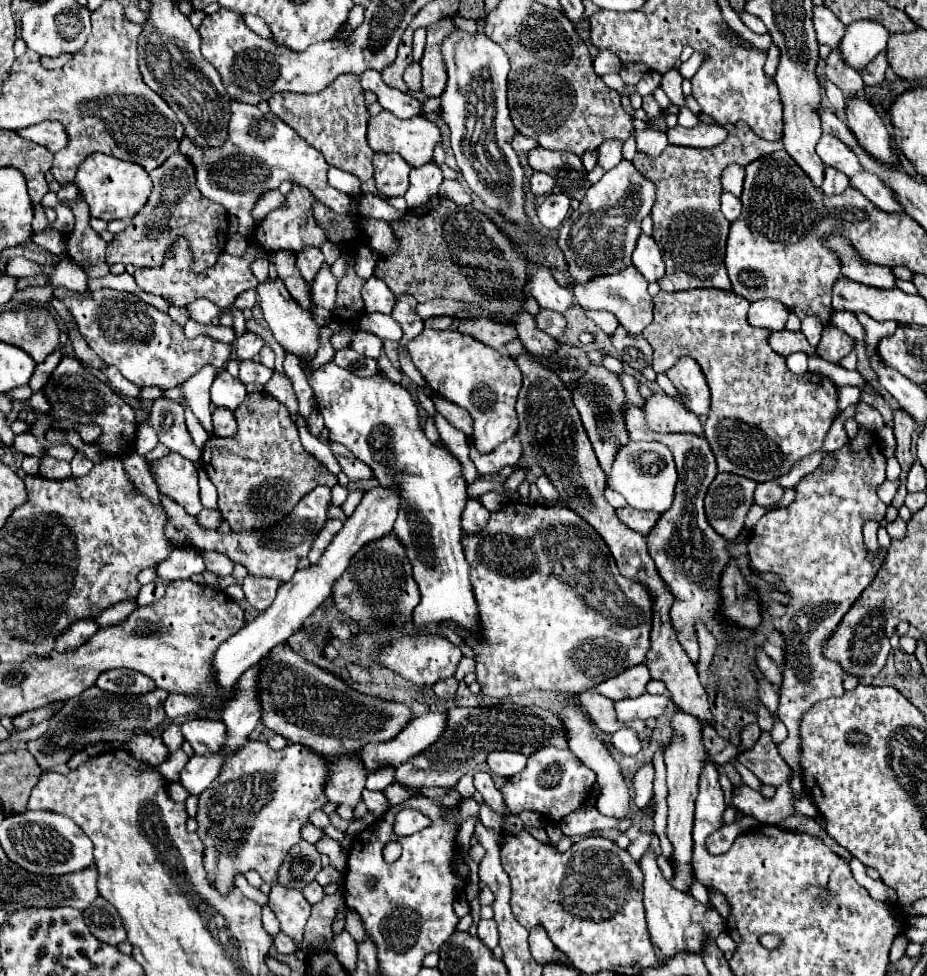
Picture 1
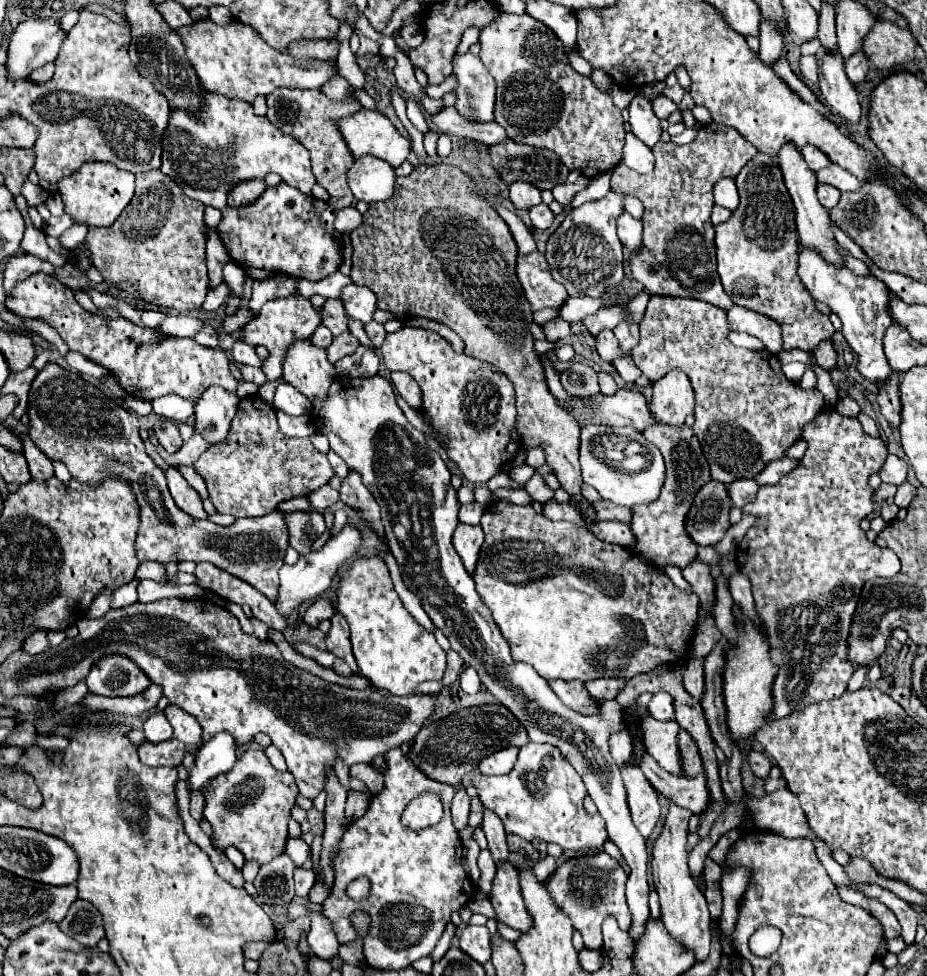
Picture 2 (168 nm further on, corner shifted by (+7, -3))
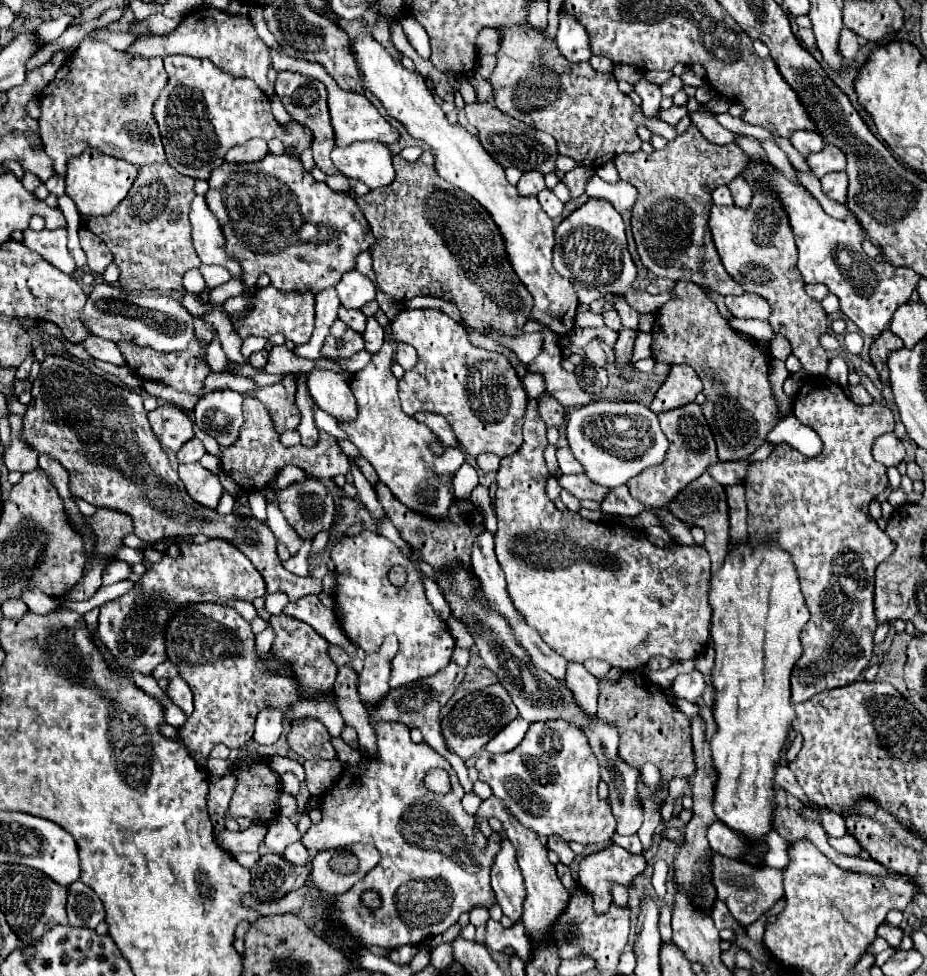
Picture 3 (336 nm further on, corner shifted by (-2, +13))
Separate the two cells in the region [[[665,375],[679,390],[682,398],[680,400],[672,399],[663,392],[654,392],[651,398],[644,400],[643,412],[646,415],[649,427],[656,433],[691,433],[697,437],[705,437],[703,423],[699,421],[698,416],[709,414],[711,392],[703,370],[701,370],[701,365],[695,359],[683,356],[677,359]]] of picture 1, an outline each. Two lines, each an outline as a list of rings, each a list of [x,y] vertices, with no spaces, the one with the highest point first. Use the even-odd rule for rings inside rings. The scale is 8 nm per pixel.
[[[687,356],[680,357],[665,375],[679,390],[682,396],[680,400],[687,409],[698,416],[709,414],[711,392],[701,365],[695,359]]]
[[[663,392],[644,400],[643,412],[647,423],[656,433],[691,433],[705,437],[703,423],[681,400],[672,399]]]

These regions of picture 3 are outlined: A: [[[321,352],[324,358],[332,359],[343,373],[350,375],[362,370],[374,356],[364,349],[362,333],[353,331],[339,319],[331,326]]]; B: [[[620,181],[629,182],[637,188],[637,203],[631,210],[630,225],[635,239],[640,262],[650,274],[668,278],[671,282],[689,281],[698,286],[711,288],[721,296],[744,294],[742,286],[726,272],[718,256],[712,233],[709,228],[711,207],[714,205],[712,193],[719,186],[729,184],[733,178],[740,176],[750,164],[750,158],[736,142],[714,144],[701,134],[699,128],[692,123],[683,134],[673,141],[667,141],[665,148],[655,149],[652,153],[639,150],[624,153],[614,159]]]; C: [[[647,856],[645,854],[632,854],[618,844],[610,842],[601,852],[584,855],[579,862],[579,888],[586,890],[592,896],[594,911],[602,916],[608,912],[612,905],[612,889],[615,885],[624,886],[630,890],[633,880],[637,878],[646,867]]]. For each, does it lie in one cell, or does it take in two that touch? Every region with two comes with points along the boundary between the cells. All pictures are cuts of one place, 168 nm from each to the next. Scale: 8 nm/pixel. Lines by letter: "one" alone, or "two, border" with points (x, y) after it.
A: two, border (364, 349), (360, 349), (352, 356), (334, 357), (332, 359)
B: one
C: one

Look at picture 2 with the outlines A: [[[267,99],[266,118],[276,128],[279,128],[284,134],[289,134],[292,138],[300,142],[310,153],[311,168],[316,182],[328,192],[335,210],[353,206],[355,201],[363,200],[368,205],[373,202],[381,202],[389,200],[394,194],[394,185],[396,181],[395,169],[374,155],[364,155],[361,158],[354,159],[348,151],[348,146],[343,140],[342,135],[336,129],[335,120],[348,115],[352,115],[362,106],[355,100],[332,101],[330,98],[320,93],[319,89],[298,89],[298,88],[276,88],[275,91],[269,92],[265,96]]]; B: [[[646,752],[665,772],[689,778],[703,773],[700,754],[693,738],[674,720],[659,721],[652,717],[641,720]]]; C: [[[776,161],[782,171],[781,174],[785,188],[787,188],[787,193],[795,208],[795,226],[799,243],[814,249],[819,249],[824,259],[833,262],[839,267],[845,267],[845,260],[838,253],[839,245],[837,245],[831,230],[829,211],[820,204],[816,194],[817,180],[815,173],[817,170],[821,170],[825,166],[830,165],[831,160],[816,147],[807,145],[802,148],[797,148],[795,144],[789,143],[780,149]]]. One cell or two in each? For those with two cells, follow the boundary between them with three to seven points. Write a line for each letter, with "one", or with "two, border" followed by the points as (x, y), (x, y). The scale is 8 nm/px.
A: two, border (355, 159), (346, 171), (347, 187), (355, 200)
B: two, border (681, 730), (677, 734), (677, 745), (680, 770), (683, 774)
C: two, border (800, 148), (800, 156), (815, 172)

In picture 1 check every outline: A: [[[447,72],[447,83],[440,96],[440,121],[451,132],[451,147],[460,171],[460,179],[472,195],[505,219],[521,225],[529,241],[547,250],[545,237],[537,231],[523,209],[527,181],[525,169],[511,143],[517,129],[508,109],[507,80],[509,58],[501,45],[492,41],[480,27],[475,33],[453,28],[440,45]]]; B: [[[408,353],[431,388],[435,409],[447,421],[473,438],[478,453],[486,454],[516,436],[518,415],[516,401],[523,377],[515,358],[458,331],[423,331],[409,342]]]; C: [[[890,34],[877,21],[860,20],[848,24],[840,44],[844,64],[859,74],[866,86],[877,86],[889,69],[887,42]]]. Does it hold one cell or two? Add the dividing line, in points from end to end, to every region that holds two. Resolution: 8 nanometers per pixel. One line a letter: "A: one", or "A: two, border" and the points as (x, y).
A: one
B: two, border (433, 395), (437, 394), (455, 402), (470, 414), (473, 437)
C: two, border (885, 52), (882, 51), (861, 74)

